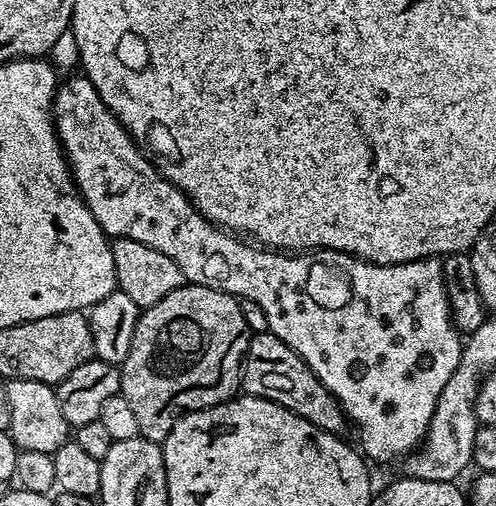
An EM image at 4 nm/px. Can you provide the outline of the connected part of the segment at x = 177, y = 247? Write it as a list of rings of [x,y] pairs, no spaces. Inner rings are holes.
[[[72,74],[68,80],[59,85],[56,89],[56,97],[52,99],[52,123],[56,125],[56,136],[60,140],[60,147],[64,149],[64,156],[68,159],[68,166],[72,169],[72,179],[76,182],[76,188],[80,191],[80,196],[86,202],[90,214],[98,222],[98,226],[110,238],[121,236],[122,238],[134,238],[134,242],[142,242],[142,246],[150,246],[166,258],[170,258],[182,270],[185,281],[189,284],[198,286],[210,286],[214,290],[222,290],[226,294],[249,300],[252,304],[260,307],[260,312],[264,315],[267,331],[282,338],[290,350],[297,352],[314,370],[314,374],[326,386],[326,390],[340,404],[340,409],[344,411],[345,417],[356,427],[356,432],[360,435],[358,448],[369,461],[377,460],[380,464],[388,464],[391,460],[399,461],[409,455],[413,450],[420,447],[424,435],[428,433],[430,418],[434,414],[434,406],[438,406],[438,394],[442,394],[442,386],[450,382],[450,374],[460,361],[460,350],[462,347],[461,333],[457,332],[452,324],[450,306],[446,298],[446,286],[442,282],[442,266],[440,260],[429,258],[427,260],[411,260],[405,264],[371,264],[368,260],[359,260],[357,256],[351,256],[349,252],[335,252],[333,248],[317,248],[315,250],[304,250],[299,254],[289,254],[284,250],[269,250],[263,246],[257,246],[252,242],[245,242],[239,235],[227,230],[221,230],[207,220],[207,218],[197,210],[189,200],[183,190],[174,186],[160,173],[151,159],[142,151],[139,144],[132,139],[132,135],[123,128],[118,122],[116,115],[102,102],[98,90],[82,74]]]

